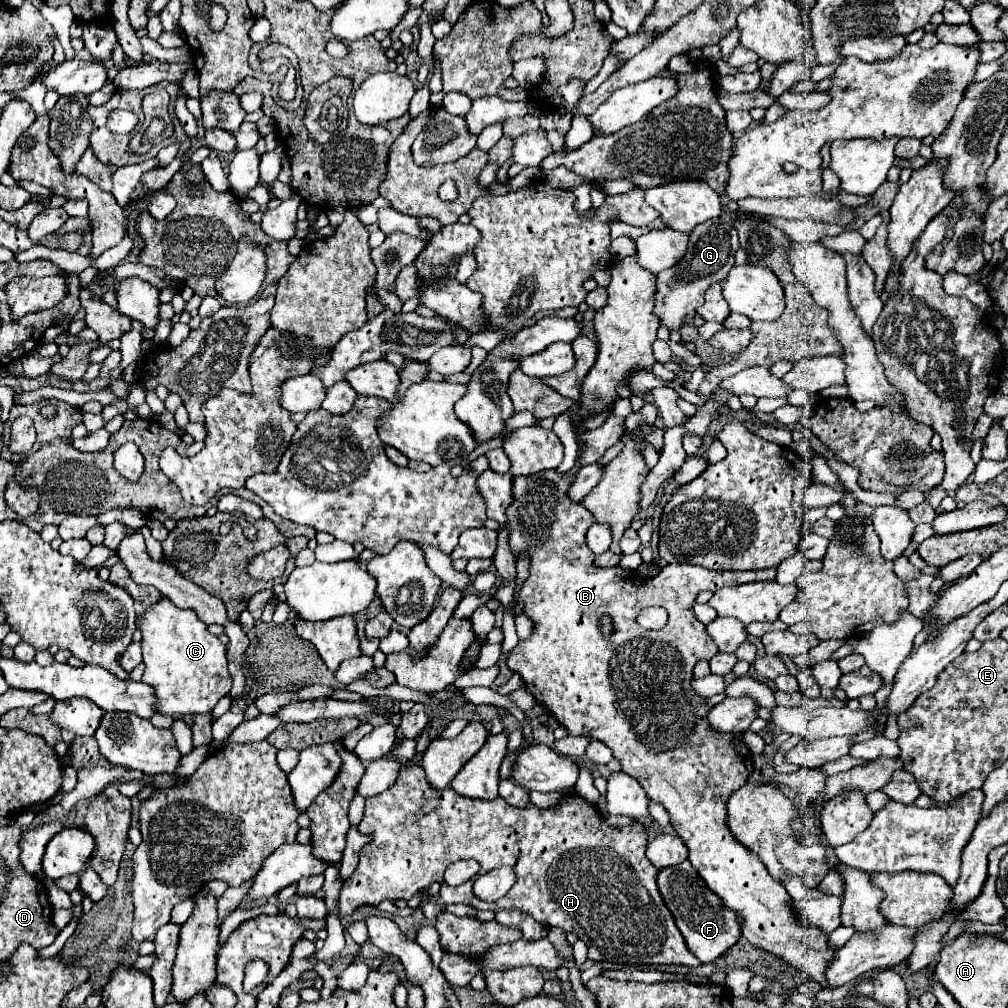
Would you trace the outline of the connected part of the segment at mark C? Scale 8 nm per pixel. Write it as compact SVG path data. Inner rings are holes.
M168 597L152 603L140 617L138 629L142 631L142 655L144 655L144 677L142 681L156 689L156 711L164 715L186 715L186 713L208 713L214 705L230 691L232 679L228 675L226 645L208 631L208 625L202 623L192 609L176 607Z

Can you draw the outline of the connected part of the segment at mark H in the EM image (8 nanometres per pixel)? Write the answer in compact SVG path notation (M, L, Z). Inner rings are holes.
M416 763L412 767L402 767L398 779L390 789L380 795L366 799L366 813L358 831L370 835L372 841L364 845L360 853L360 865L342 885L340 891L340 913L352 913L358 905L378 905L380 901L408 901L414 893L422 891L434 881L442 883L448 865L460 859L476 859L480 863L480 873L484 875L492 869L510 865L518 875L516 885L497 902L478 899L472 891L476 877L468 879L458 887L442 883L440 897L446 905L466 903L476 909L518 909L532 915L544 927L560 927L566 933L576 933L588 945L588 959L592 961L612 961L630 965L688 965L698 967L700 961L688 951L682 933L678 931L662 895L656 887L658 869L646 857L648 833L646 827L634 823L632 827L612 829L604 823L600 811L584 801L580 795L566 797L554 809L538 809L534 805L526 809L516 809L504 799L482 801L458 795L452 787L444 791L432 791L424 769Z

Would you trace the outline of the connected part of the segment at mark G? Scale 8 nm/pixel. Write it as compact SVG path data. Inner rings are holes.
M724 211L720 217L710 219L694 227L690 233L690 243L684 259L674 267L656 275L656 293L654 293L654 315L660 319L668 331L680 331L684 319L694 313L704 303L706 289L722 281L734 267L734 253L738 249L738 235L732 225L730 215Z

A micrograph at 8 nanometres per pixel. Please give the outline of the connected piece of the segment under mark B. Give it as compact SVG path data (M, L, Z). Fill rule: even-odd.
M576 463L576 465L574 465L570 471L566 471L566 473L560 473L558 469L546 469L546 471L532 473L532 475L528 475L528 477L514 477L514 481L512 481L512 483L514 483L514 487L512 487L514 501L512 501L512 503L508 505L508 509L506 509L508 545L510 545L510 549L512 549L512 553L514 553L516 557L518 557L520 553L528 553L528 557L530 557L530 575L528 575L528 579L522 583L522 589L520 589L520 593L518 593L518 603L524 605L522 611L524 611L524 615L528 615L528 617L534 621L536 629L534 629L534 633L532 633L530 639L520 641L520 643L512 649L512 653L508 655L506 665L508 665L514 673L518 673L518 675L524 679L524 685L526 685L526 689L534 695L534 699L536 699L538 703L546 705L546 707L550 709L550 713L560 721L560 725L564 725L564 727L568 729L568 733L572 733L572 735L582 735L582 733L584 733L584 735L592 735L592 739L598 739L598 741L606 743L606 745L612 749L614 759L620 761L622 771L628 773L628 775L632 775L632 777L644 787L644 791L646 791L646 795L648 795L650 799L660 801L660 803L666 807L666 811L670 813L670 823L672 823L672 827L676 829L676 833L682 837L684 845L686 845L688 851L690 851L690 857L688 857L688 859L690 859L690 863L694 865L694 869L702 875L702 879L704 879L704 883L708 885L708 889L712 889L712 891L722 899L722 903L724 903L728 909L736 911L736 915L738 915L738 919L740 919L740 931L742 931L742 937L748 939L748 943L752 943L754 947L760 947L760 949L764 949L764 951L768 951L768 953L780 957L780 959L786 961L788 965L792 965L792 967L796 967L796 969L808 973L808 975L810 975L814 981L818 981L822 987L828 987L828 985L824 983L824 967L828 965L828 959L832 959L832 949L830 949L828 943L826 943L826 941L828 941L826 935L822 935L820 931L816 931L816 927L800 927L800 923L796 923L796 919L792 919L792 911L788 911L788 899L790 899L790 897L788 897L786 889L782 887L782 883L776 881L776 879L772 879L772 877L768 875L764 863L758 859L756 853L752 853L752 851L748 851L748 847L740 847L740 843L736 843L736 837L732 835L732 831L730 831L730 827L728 827L728 823L726 823L726 821L728 821L726 803L728 803L732 791L736 791L740 785L746 785L750 773L754 771L754 761L752 761L752 757L750 757L750 751L748 751L746 745L742 743L742 735L716 735L716 733L708 727L708 719L706 719L708 709L706 709L706 703L704 703L704 699L702 699L700 695L694 693L694 689L692 689L692 685L690 685L694 665L696 665L698 661L702 661L702 659L710 661L712 655L718 653L718 647L716 647L714 639L708 635L706 627L704 627L704 625L694 617L694 613L692 613L692 605L694 605L698 593L704 591L704 589L718 591L718 589L728 587L728 585L742 585L742 583L750 583L750 581L772 581L772 579L776 579L776 569L738 571L738 573L736 573L736 571L708 571L708 569L704 569L704 567L694 567L694 565L666 565L656 577L652 577L652 579L648 577L648 579L646 579L646 577L640 577L638 571L622 569L620 566L610 568L596 567L596 565L594 565L594 555L592 555L592 551L586 547L586 531L588 531L588 527L596 521L596 517L584 507L582 501L572 501L570 495L568 495L570 485L574 483L574 475L576 475L580 469L582 469L582 465ZM650 605L660 605L660 607L666 607L666 611L668 611L668 617L670 617L670 619L668 619L666 627L660 629L660 631L648 631L648 629L638 627L638 623L636 623L636 615L638 615L638 611L642 611L644 607L650 607ZM602 615L610 615L610 617L614 619L614 633L608 635L608 637L604 637L604 635L598 631L598 623L600 623L600 617L602 617Z

